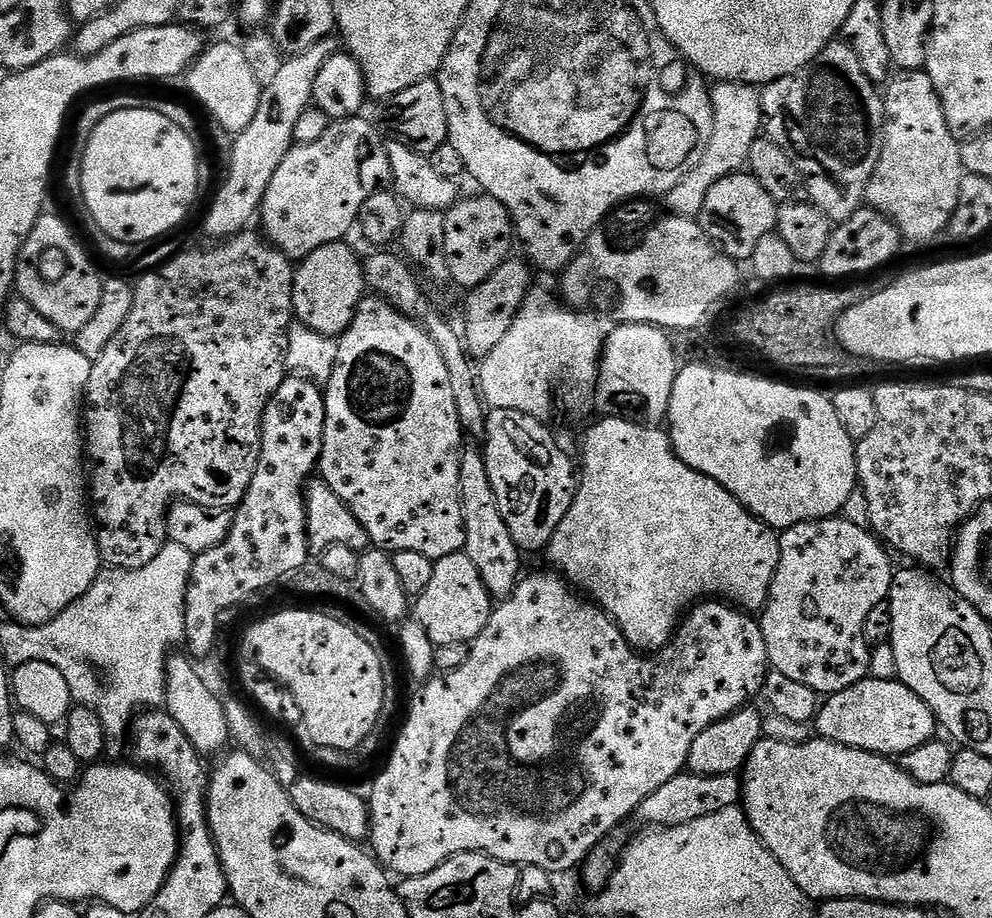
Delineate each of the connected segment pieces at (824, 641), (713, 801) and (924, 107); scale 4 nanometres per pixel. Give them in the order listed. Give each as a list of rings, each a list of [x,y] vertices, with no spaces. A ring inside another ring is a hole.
[[[843,518],[795,524],[792,528],[783,529],[779,538],[778,570],[772,579],[768,602],[759,617],[768,663],[775,671],[830,697],[869,675],[871,651],[864,627],[870,610],[889,599],[894,583],[893,557],[868,528],[854,526],[854,522]]]
[[[687,770],[670,778],[654,794],[650,794],[641,802],[638,816],[645,820],[648,826],[667,826],[669,824],[685,824],[698,818],[706,818],[715,812],[737,807],[742,800],[742,780],[736,774],[694,774]]]
[[[904,70],[893,75],[882,95],[884,145],[878,158],[878,166],[874,166],[874,174],[864,195],[867,207],[893,220],[905,241],[932,240],[935,236],[945,235],[958,206],[958,194],[962,190],[962,178],[966,173],[962,166],[960,144],[957,137],[953,136],[950,126],[946,126],[946,114],[942,110],[938,90],[934,90],[934,82],[930,82],[927,72]]]

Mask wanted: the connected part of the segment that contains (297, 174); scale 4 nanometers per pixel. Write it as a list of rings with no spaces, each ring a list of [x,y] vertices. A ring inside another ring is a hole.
[[[358,115],[351,116],[349,120],[329,123],[326,134],[318,138],[318,142],[293,146],[286,158],[282,158],[278,174],[270,178],[270,190],[266,190],[258,220],[264,223],[263,231],[268,243],[285,252],[293,261],[299,262],[327,244],[341,243],[347,237],[344,235],[357,227],[362,202],[366,202],[370,193],[381,191],[391,181],[392,167],[385,133],[380,133],[370,121],[364,119],[363,115]]]

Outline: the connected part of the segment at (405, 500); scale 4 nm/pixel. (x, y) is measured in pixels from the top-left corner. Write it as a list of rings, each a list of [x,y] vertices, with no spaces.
[[[365,295],[360,301],[356,317],[352,325],[338,337],[338,362],[330,374],[330,382],[323,389],[324,393],[324,437],[322,438],[322,454],[318,465],[318,476],[328,483],[330,490],[342,498],[342,502],[362,522],[362,530],[366,530],[369,541],[385,552],[401,552],[415,550],[417,554],[426,554],[433,562],[446,558],[455,552],[464,551],[466,530],[464,529],[464,511],[460,501],[460,453],[466,447],[466,433],[460,425],[458,406],[454,406],[454,390],[450,386],[450,374],[446,370],[446,361],[442,358],[442,350],[434,344],[434,338],[426,334],[420,321],[412,320],[404,312],[399,312],[393,304],[375,295]]]

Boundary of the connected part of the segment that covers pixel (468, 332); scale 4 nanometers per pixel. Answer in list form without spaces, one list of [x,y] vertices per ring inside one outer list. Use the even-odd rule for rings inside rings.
[[[509,258],[501,262],[498,270],[490,274],[474,289],[467,293],[464,300],[464,328],[462,324],[462,339],[464,347],[473,357],[483,358],[502,342],[506,330],[510,330],[512,320],[520,311],[524,301],[528,299],[529,292],[533,291],[532,272],[529,261]],[[529,268],[529,269],[528,269]]]

